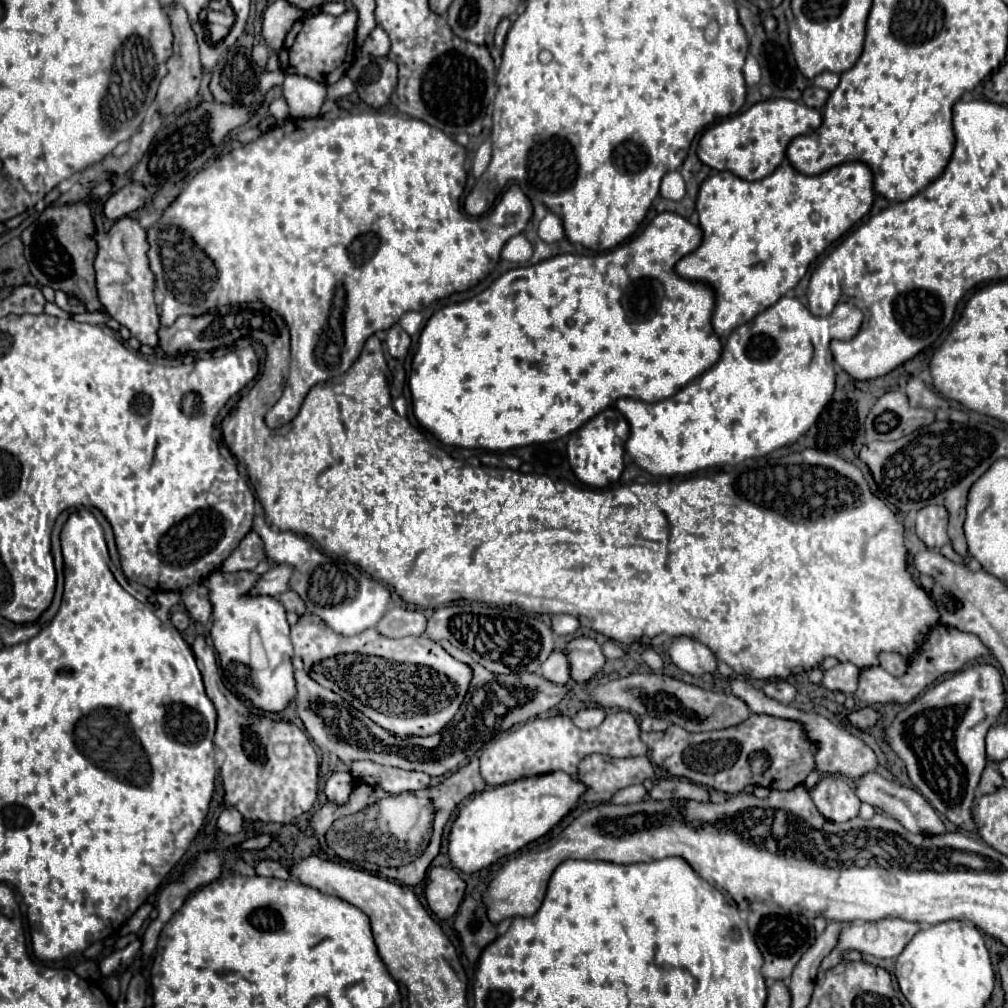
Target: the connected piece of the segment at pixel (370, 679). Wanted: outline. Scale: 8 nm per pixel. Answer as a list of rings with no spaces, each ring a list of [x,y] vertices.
[[[307,613],[297,621],[291,629],[291,641],[295,647],[295,655],[303,659],[305,671],[311,679],[319,685],[335,691],[341,695],[351,707],[359,709],[365,717],[377,723],[381,729],[405,739],[409,735],[435,735],[441,731],[457,713],[463,697],[469,689],[471,669],[469,665],[453,659],[439,643],[427,639],[425,635],[419,637],[401,637],[401,639],[387,639],[377,633],[377,629],[367,629],[361,635],[345,637],[331,631],[325,621],[317,615]]]

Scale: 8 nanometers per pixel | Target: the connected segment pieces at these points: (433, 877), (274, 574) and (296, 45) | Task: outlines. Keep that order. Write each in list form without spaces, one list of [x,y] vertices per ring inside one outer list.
[[[433,867],[425,885],[425,899],[429,909],[439,919],[449,919],[457,913],[465,895],[465,881],[451,867]]]
[[[275,565],[273,569],[269,569],[267,573],[263,573],[257,583],[253,585],[253,589],[249,591],[249,595],[269,595],[269,597],[277,597],[279,593],[289,589],[289,577],[291,577],[293,569],[287,565]]]
[[[349,9],[339,17],[327,13],[315,13],[305,19],[299,19],[287,33],[285,45],[279,53],[281,71],[283,73],[297,73],[319,83],[335,83],[343,71],[353,63],[355,53],[355,25],[357,25],[357,11]]]

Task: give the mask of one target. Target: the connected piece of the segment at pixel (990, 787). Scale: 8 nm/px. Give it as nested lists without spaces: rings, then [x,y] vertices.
[[[987,765],[985,771],[983,771],[983,775],[981,775],[981,781],[979,781],[979,791],[981,793],[993,793],[1001,785],[1003,785],[1001,773],[997,769],[993,769],[991,765]]]

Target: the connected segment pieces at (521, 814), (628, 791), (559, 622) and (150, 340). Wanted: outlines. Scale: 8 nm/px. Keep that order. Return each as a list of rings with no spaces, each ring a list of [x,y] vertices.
[[[553,771],[485,789],[459,809],[459,815],[451,825],[447,847],[451,865],[461,873],[477,873],[501,857],[519,851],[551,831],[577,805],[583,791],[585,785],[569,777],[565,771]]]
[[[631,785],[631,787],[625,787],[621,791],[617,791],[611,801],[615,805],[621,805],[621,803],[635,803],[635,801],[641,801],[645,797],[645,787],[643,785]]]
[[[553,615],[551,621],[557,635],[573,635],[579,629],[579,621],[573,615]]]
[[[123,217],[107,231],[103,239],[99,239],[95,271],[97,271],[99,299],[105,305],[107,313],[123,327],[127,327],[131,335],[139,339],[143,345],[155,347],[159,343],[159,337],[157,337],[159,315],[153,299],[155,275],[149,269],[147,249],[149,249],[149,243],[143,227],[135,219]]]

